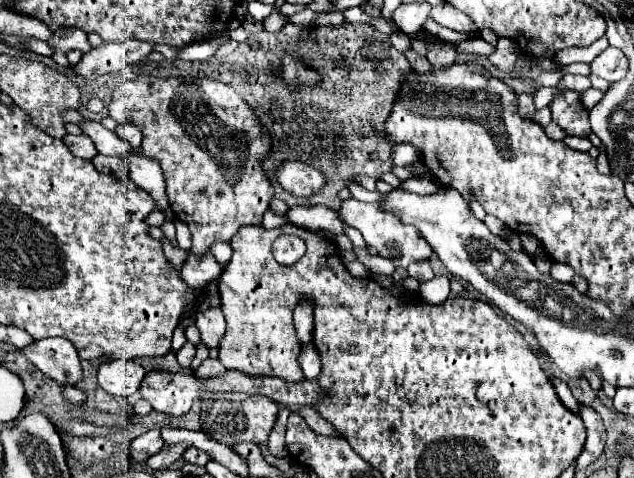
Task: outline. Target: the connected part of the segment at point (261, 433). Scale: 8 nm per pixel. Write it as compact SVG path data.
M252 396L248 398L248 408L244 414L234 414L232 420L224 420L224 414L202 414L200 422L208 438L226 446L234 446L240 442L266 444L276 418L278 404L274 404L274 400L268 400L266 396Z

